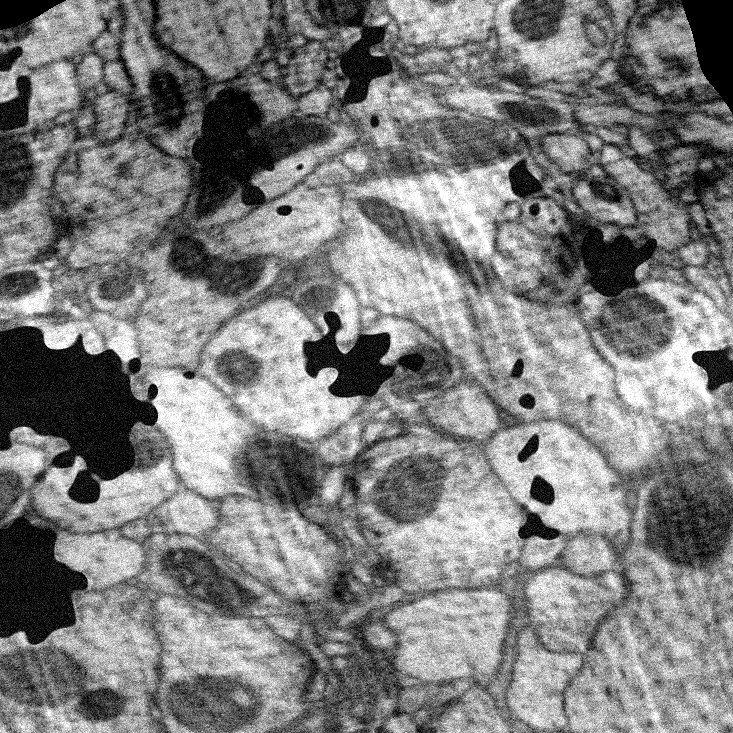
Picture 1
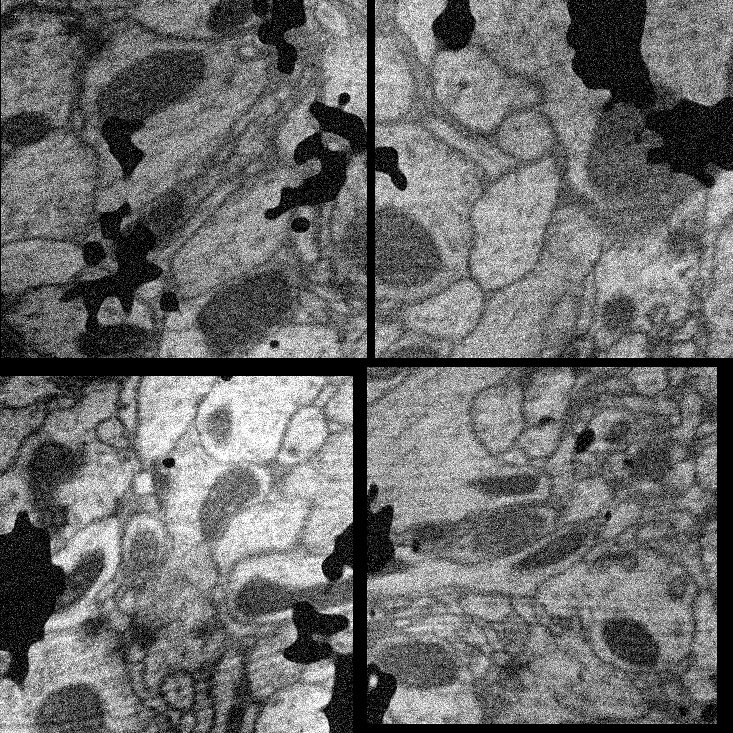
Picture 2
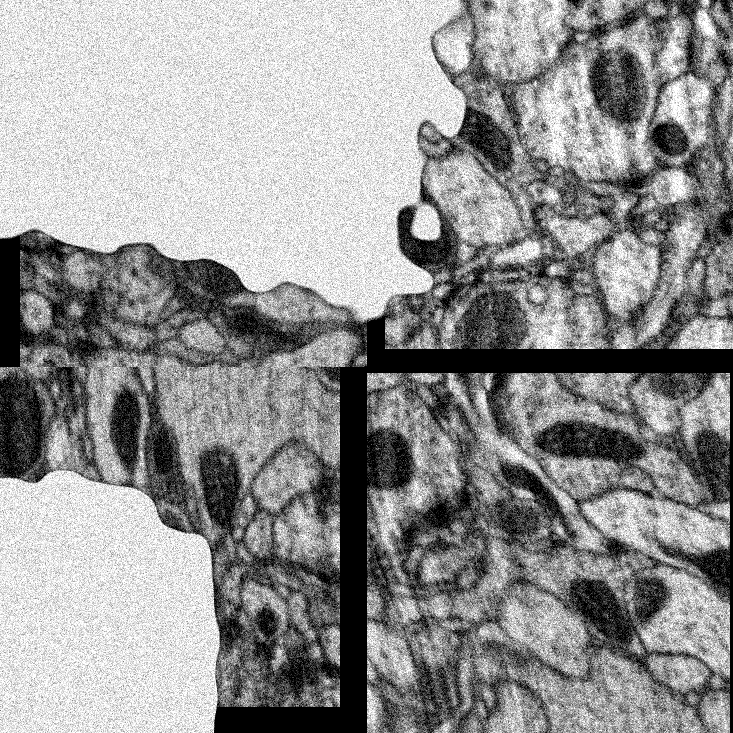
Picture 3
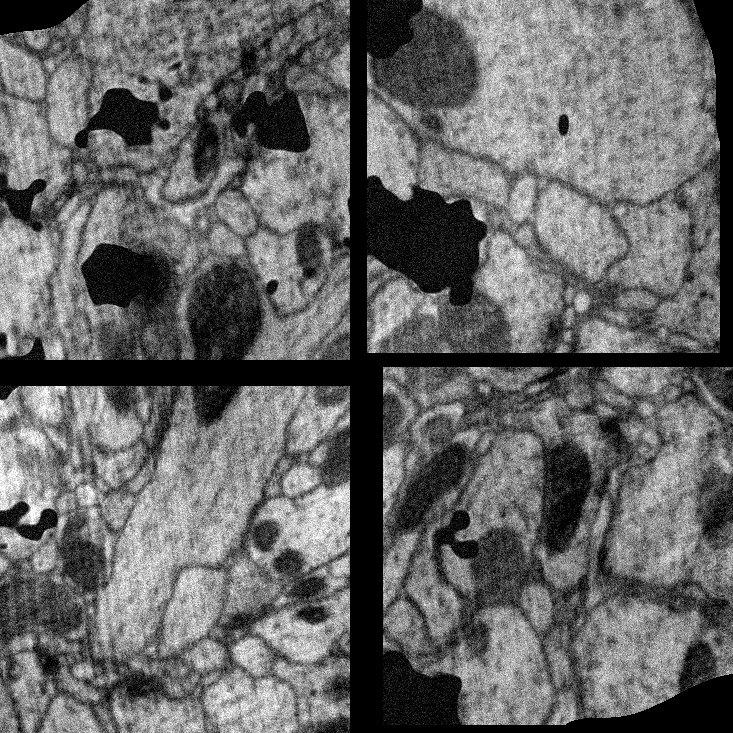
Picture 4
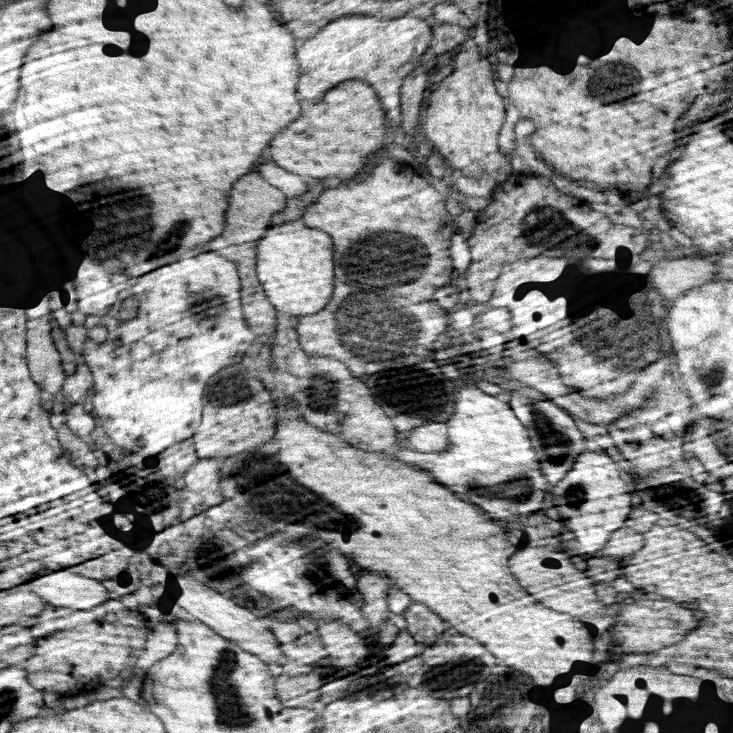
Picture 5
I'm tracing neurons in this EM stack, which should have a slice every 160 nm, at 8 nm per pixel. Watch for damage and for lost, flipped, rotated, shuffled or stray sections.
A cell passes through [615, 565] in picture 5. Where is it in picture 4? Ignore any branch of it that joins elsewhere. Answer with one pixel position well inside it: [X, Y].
[205, 657]

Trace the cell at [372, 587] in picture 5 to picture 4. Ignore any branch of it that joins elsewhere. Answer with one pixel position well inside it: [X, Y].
[116, 469]

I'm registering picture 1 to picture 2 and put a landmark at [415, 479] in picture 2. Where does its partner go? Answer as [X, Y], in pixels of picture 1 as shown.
[414, 222]

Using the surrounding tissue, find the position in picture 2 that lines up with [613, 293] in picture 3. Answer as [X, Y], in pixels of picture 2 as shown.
[356, 109]

